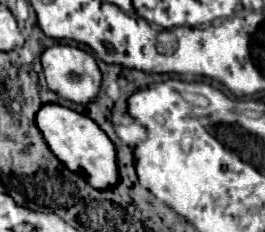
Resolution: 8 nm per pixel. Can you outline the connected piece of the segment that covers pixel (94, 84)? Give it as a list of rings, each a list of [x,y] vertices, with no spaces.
[[[60,44],[52,46],[42,54],[42,68],[44,68],[48,88],[56,92],[58,96],[76,104],[88,104],[96,100],[100,92],[100,84],[102,84],[102,72],[96,60],[88,52],[76,46],[60,46]]]

